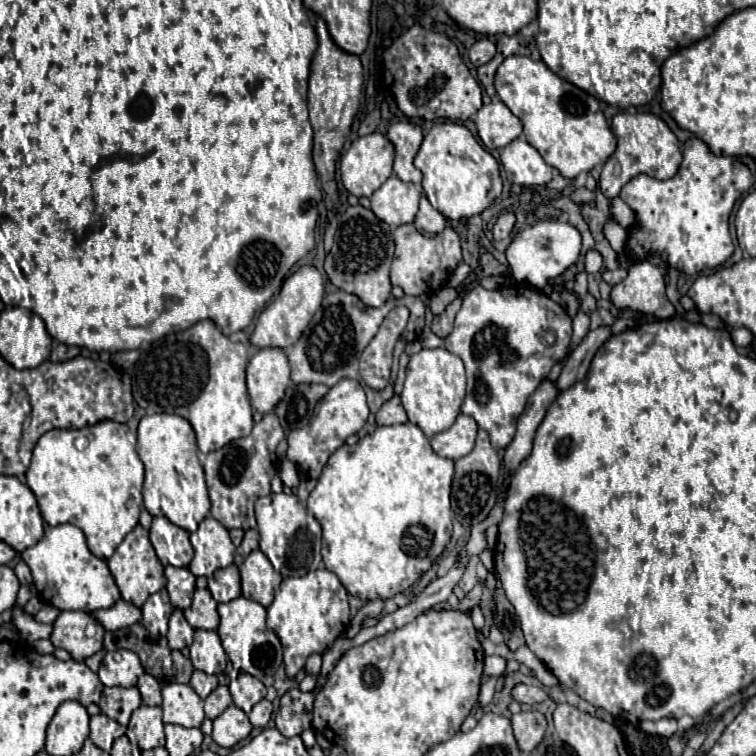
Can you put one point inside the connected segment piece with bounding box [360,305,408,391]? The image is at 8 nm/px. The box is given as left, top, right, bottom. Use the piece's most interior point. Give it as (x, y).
(375, 362)

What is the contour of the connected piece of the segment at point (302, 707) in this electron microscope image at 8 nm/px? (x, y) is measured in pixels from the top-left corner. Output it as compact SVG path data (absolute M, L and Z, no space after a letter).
M317 682L315 688L308 693L302 693L298 687L286 691L280 699L280 709L276 713L276 727L282 735L294 737L306 729L312 729L314 695L318 693Z

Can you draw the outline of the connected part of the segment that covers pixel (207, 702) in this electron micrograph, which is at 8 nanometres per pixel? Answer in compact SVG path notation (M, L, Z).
M218 685L206 699L204 699L204 713L208 719L216 719L226 707L232 705L232 697L226 685Z

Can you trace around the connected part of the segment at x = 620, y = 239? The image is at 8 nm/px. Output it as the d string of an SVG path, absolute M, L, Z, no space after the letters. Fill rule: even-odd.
M610 221L610 223L604 227L604 235L606 235L606 239L610 241L610 245L612 245L612 249L614 249L616 253L622 253L622 251L624 251L624 247L626 247L626 235L628 235L624 227L620 227L618 223Z

